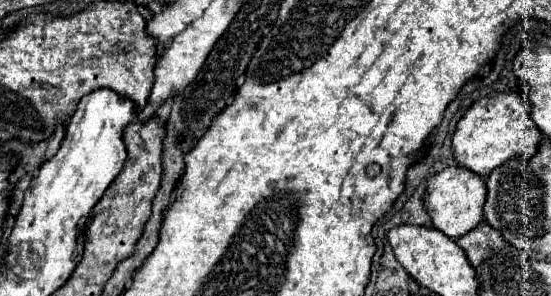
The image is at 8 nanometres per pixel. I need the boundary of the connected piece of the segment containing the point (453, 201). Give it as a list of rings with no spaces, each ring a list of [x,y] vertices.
[[[448,166],[428,180],[424,210],[428,212],[436,230],[444,232],[450,238],[458,238],[482,222],[484,200],[486,200],[486,180],[480,174],[472,174],[472,170],[464,166]]]

